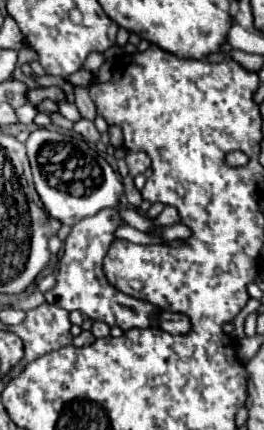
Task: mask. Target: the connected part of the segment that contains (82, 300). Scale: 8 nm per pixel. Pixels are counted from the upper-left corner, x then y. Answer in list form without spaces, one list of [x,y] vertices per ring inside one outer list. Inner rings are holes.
[[[102,209],[100,213],[86,217],[72,227],[70,239],[66,239],[64,253],[62,253],[60,263],[58,263],[56,285],[46,293],[48,303],[58,305],[58,307],[68,309],[68,311],[78,309],[86,317],[92,317],[96,321],[104,321],[110,327],[118,325],[124,331],[134,329],[134,327],[146,329],[146,327],[152,327],[158,323],[158,317],[162,311],[160,307],[118,291],[114,285],[108,283],[106,275],[104,275],[104,269],[102,269],[104,257],[106,257],[112,241],[116,239],[114,231],[122,225],[124,225],[124,219],[120,217],[120,213],[116,209]]]

